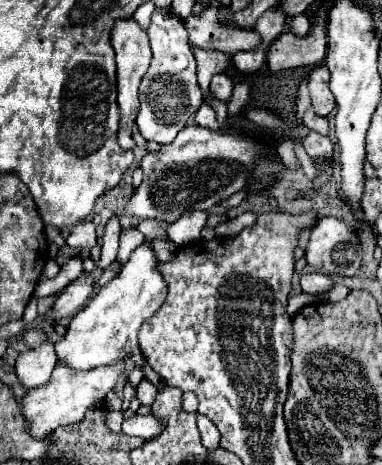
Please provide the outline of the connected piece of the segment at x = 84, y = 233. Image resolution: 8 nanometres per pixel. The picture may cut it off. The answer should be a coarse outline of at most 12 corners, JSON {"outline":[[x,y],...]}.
{"outline":[[80,221],[68,239],[74,249],[92,249],[96,229],[92,221]]}

